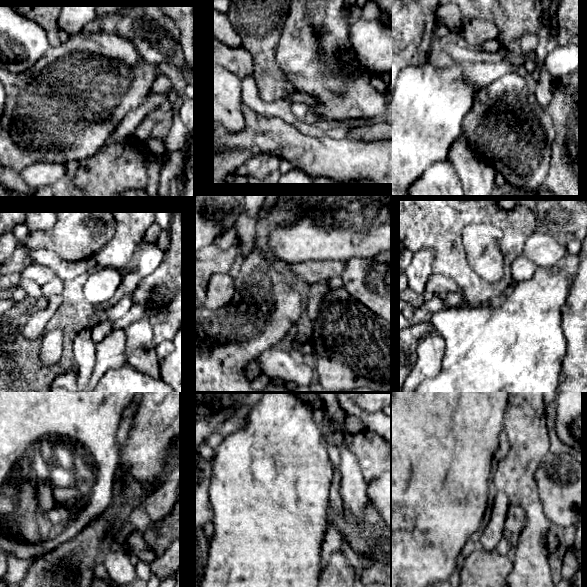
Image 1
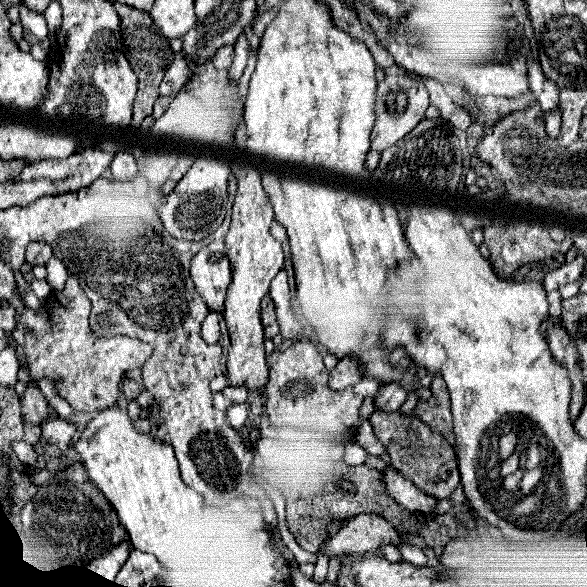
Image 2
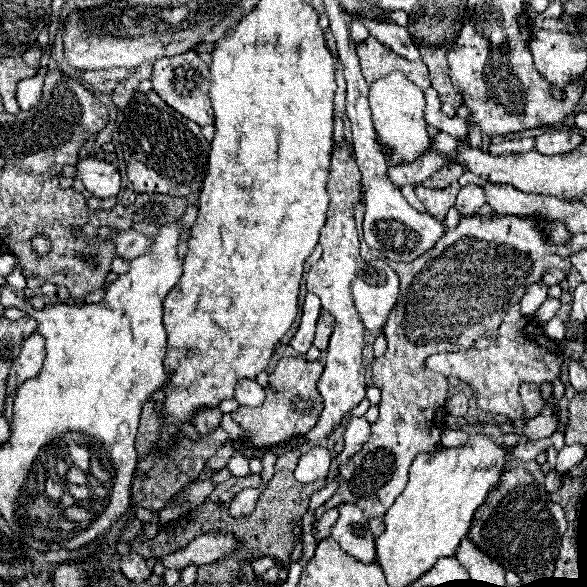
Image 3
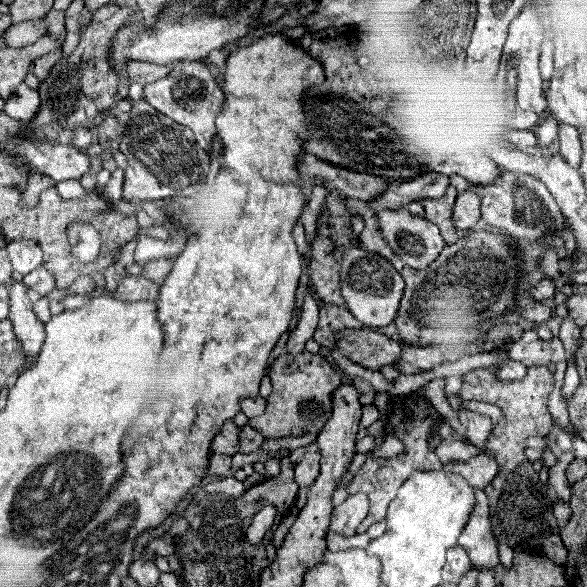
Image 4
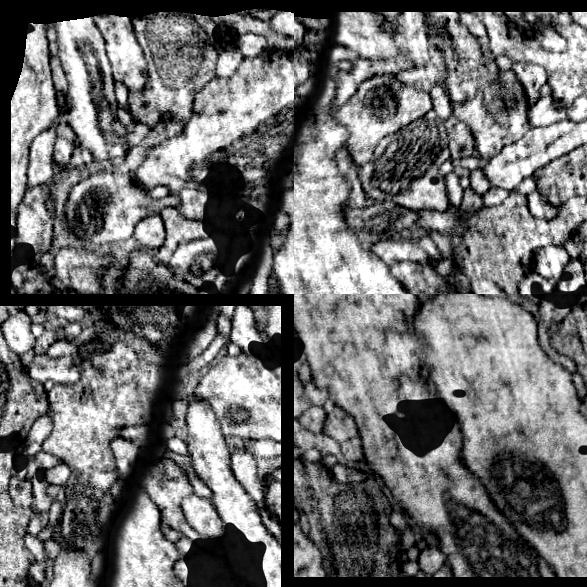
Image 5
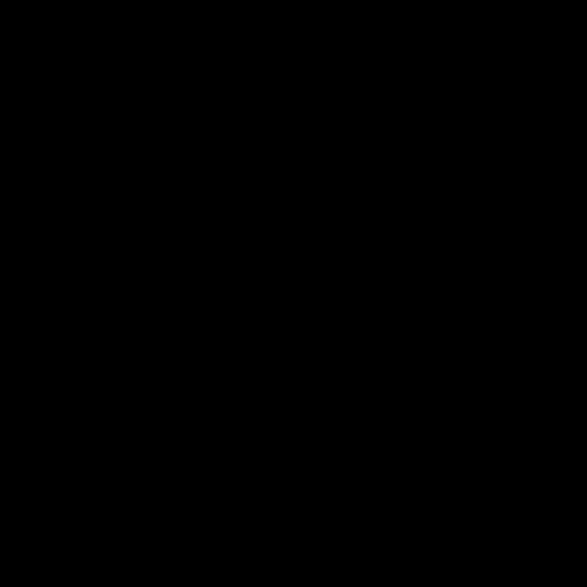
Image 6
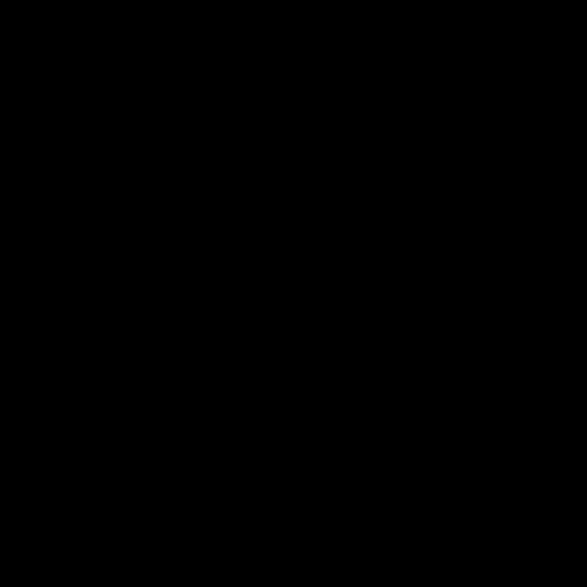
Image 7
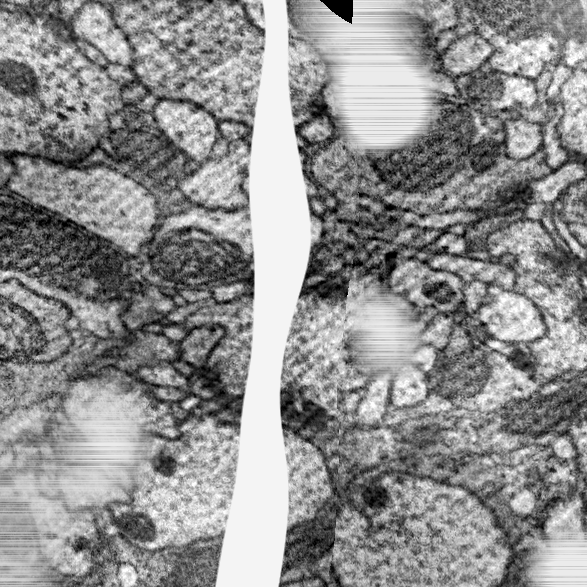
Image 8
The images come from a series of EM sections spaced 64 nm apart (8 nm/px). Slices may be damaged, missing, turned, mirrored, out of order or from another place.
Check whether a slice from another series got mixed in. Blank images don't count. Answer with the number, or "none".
8

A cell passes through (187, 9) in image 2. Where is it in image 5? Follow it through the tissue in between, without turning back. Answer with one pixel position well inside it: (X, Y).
(289, 23)

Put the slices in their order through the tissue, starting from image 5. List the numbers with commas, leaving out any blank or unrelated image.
5, 4, 1, 3, 2

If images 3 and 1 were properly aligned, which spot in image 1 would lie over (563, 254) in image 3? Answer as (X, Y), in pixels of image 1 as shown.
(169, 64)

